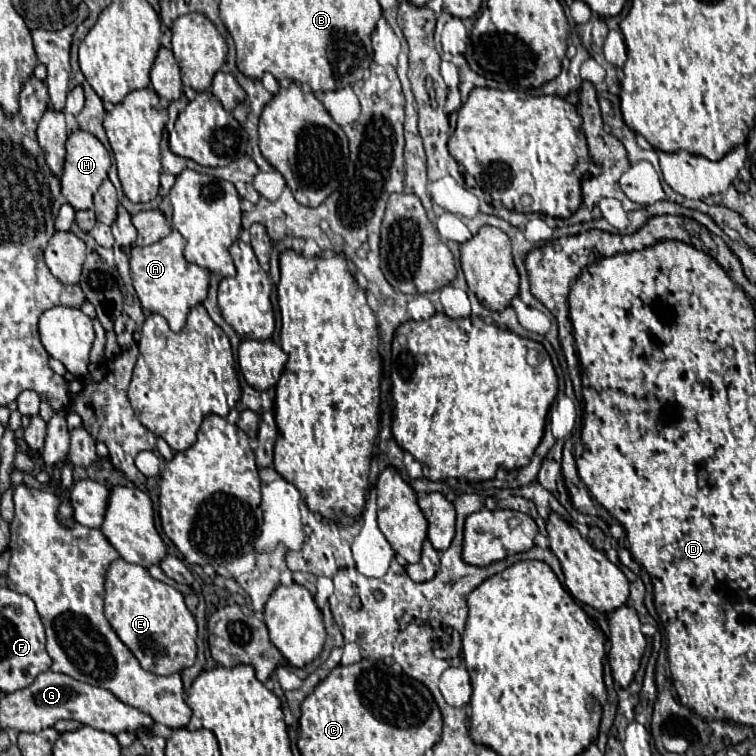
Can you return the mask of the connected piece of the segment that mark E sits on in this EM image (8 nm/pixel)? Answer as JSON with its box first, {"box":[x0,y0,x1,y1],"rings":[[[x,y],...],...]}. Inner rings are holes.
{"box":[104,557,196,675],"rings":[[[122,557],[106,571],[104,613],[120,641],[132,651],[140,665],[156,675],[180,673],[196,661],[196,619],[184,603],[184,595],[150,577],[142,565],[132,565]]]}

